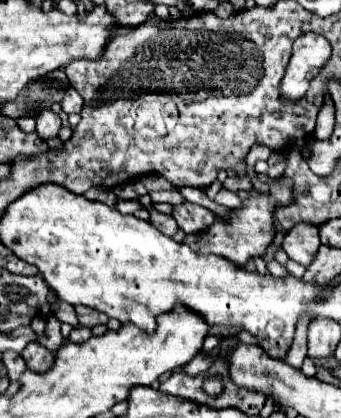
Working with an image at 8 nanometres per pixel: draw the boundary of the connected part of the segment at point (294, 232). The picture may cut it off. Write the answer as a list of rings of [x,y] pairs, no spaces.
[[[296,224],[282,242],[284,252],[288,254],[290,260],[308,266],[312,258],[316,256],[320,248],[320,236],[318,236],[318,226],[314,224]]]

